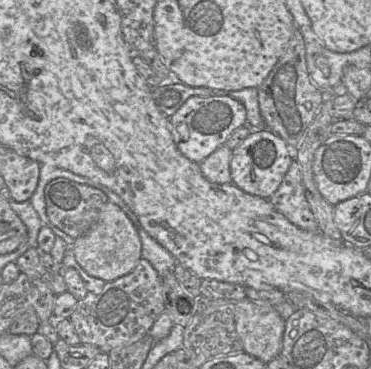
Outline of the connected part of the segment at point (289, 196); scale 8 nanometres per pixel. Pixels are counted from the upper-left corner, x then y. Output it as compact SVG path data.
M292 160L278 189L268 198L272 206L296 227L318 231L318 225L306 200L301 169L297 160Z

